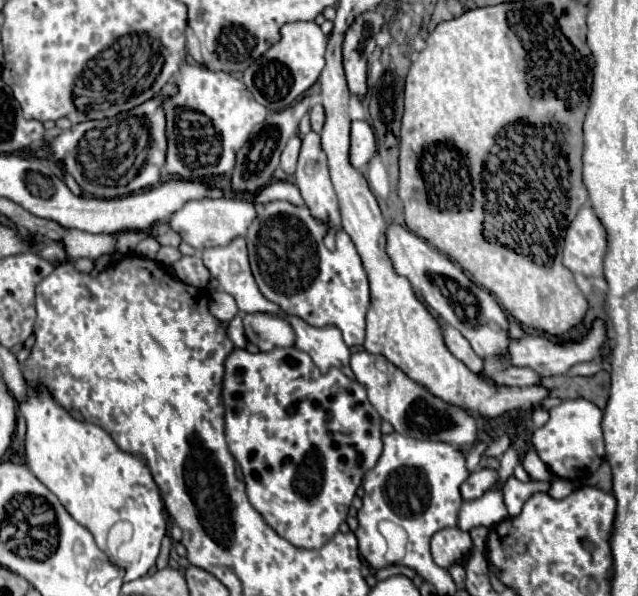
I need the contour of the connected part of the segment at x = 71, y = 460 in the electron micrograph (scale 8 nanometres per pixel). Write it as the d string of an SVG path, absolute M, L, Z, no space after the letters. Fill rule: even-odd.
M28 388L28 400L20 402L18 406L20 414L26 420L28 432L26 432L26 464L32 470L32 474L62 502L62 506L70 512L70 516L80 522L84 528L88 528L102 552L108 552L106 548L106 534L118 520L128 520L134 524L134 536L136 538L152 538L156 540L156 558L160 552L160 542L166 534L166 518L164 518L164 506L160 500L160 490L150 474L150 468L146 460L140 454L130 454L118 448L118 444L108 436L106 430L102 430L96 424L82 424L74 420L62 406L54 402L54 398L48 392L34 394L32 388Z

